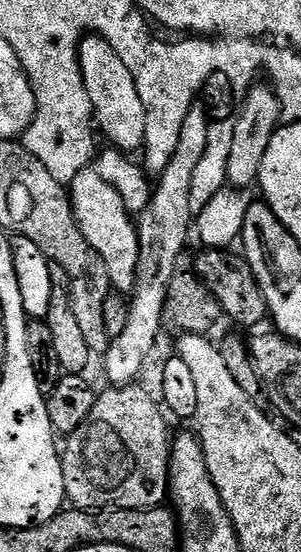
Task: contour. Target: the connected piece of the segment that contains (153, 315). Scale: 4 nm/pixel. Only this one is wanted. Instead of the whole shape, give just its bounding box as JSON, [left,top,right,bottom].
[106,105,211,385]

